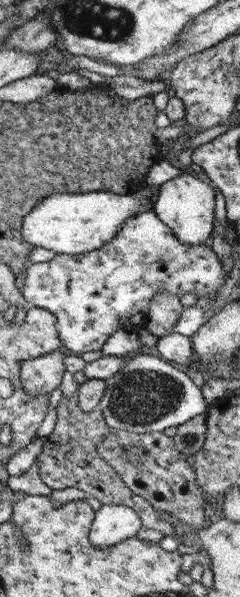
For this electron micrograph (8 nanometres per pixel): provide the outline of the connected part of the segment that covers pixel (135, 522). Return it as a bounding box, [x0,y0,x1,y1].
[89,504,141,549]

